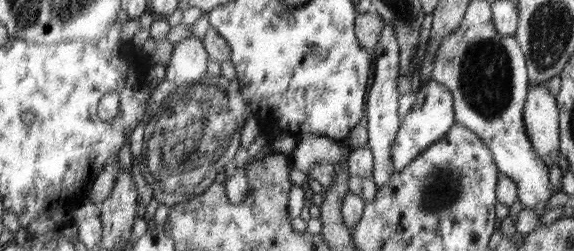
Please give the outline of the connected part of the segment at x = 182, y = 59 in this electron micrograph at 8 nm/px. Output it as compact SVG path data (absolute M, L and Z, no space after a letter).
M191 34L174 44L172 56L166 65L165 78L174 85L196 84L209 75L208 53L198 36Z

